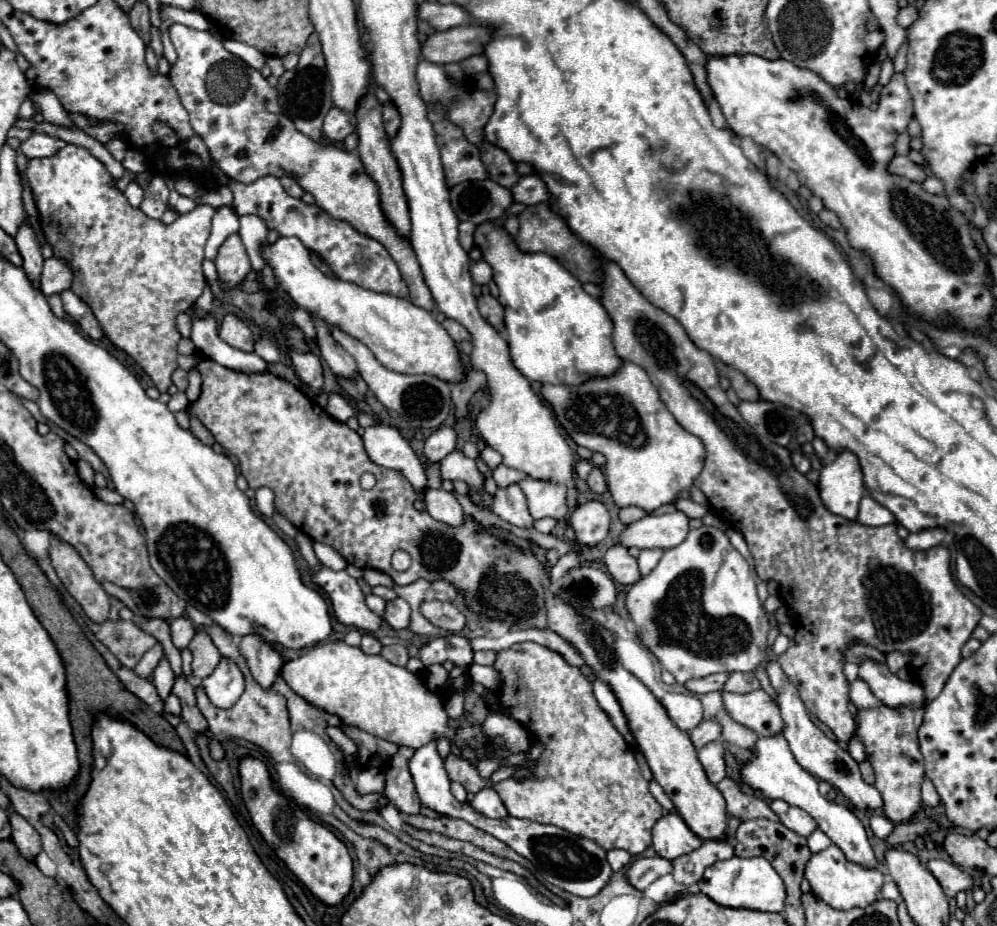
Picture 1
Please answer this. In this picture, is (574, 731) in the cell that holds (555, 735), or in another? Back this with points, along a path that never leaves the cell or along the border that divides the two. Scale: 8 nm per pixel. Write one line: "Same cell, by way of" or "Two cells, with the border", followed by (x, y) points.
Same cell, by way of (560, 733)

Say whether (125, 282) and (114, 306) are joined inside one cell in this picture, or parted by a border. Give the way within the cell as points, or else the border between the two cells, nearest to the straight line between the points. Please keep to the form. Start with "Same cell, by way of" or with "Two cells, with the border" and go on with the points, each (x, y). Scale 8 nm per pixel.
Same cell, by way of (126, 297)

